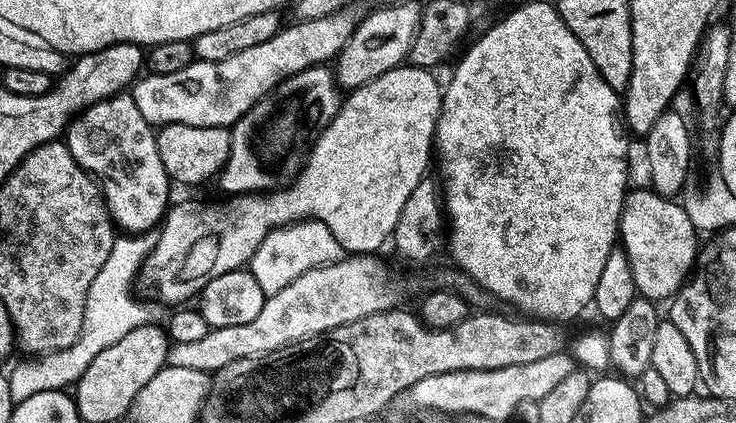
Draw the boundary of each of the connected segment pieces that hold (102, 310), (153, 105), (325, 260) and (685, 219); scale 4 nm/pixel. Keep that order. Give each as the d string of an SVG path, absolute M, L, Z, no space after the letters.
M120 234L113 239L110 258L102 262L102 270L98 270L98 278L90 282L90 290L86 294L84 317L78 338L69 348L57 352L46 352L33 355L31 358L20 358L12 369L6 372L10 382L10 398L16 401L26 399L32 394L56 389L68 390L82 378L86 366L106 350L106 346L114 346L118 338L136 330L138 326L149 323L148 308L139 300L139 295L131 296L128 287L133 287L153 241L144 234Z
M345 10L326 18L296 20L289 28L288 25L281 27L270 42L242 50L242 54L230 54L230 58L222 62L193 59L186 70L177 70L174 74L141 75L130 88L134 106L138 106L142 118L153 126L181 124L231 129L242 114L250 110L250 106L257 104L286 78L307 68L318 68L335 61L356 29L358 20L352 14Z
M296 220L292 224L283 224L268 232L252 255L250 271L258 280L265 297L274 295L290 282L316 267L336 263L346 256L345 250L330 234L330 230L317 220Z
M648 186L625 193L618 238L630 260L637 293L657 302L675 295L695 267L700 249L699 235L684 206Z

